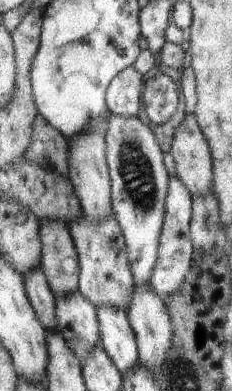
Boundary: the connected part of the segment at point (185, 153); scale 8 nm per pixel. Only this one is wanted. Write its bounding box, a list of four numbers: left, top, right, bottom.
[170,113,213,199]

